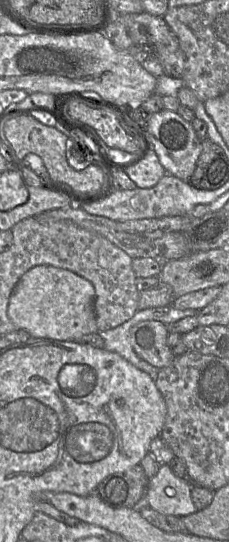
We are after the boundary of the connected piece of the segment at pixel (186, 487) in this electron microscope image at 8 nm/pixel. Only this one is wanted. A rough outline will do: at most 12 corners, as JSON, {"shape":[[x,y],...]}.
{"shape":[[168,464],[148,480],[155,511],[184,517],[198,511],[193,484]]}

